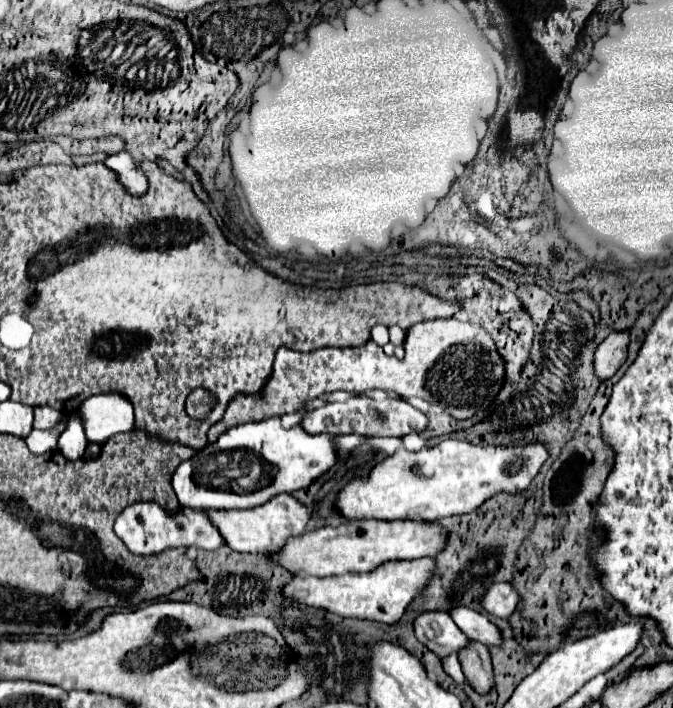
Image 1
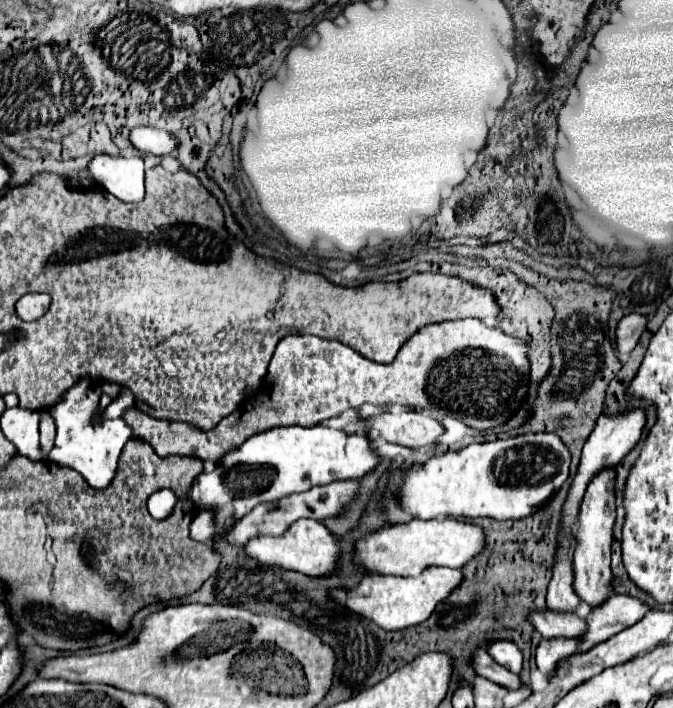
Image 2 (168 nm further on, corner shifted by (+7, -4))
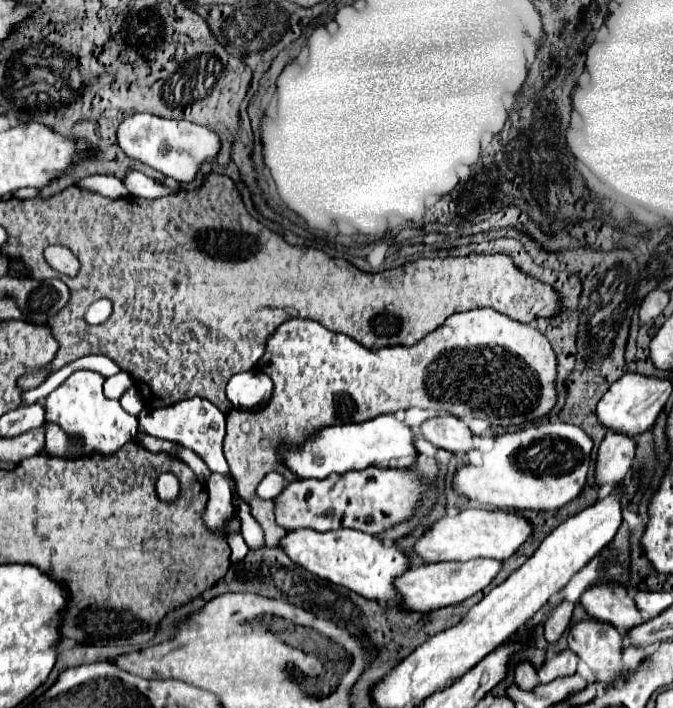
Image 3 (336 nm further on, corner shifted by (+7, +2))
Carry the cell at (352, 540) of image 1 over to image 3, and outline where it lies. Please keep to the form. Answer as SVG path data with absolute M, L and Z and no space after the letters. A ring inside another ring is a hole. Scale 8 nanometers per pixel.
M467 509L455 517L443 517L437 521L415 545L415 553L425 557L429 563L435 561L467 561L475 557L507 559L531 537L533 525L527 517L505 509Z

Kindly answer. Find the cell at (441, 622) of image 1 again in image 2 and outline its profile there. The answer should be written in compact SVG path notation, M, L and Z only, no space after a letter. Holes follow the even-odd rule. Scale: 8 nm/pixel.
M475 649L473 657L469 659L469 665L477 675L487 677L489 681L495 681L497 685L503 685L507 689L519 689L521 687L519 675L513 675L511 671L507 671L505 667L495 663L483 649Z

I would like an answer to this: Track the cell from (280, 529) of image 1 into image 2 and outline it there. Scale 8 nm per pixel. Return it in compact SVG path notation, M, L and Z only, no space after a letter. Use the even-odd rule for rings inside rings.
M299 519L297 523L291 523L281 535L257 535L243 545L243 551L247 553L247 557L259 561L261 565L283 567L311 577L329 575L335 569L339 557L337 539L315 519Z

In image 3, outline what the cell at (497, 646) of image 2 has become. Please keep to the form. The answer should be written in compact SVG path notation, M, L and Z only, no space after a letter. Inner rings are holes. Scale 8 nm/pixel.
M519 663L515 667L515 683L519 685L519 689L535 689L539 679L537 679L537 671L531 667L531 663Z

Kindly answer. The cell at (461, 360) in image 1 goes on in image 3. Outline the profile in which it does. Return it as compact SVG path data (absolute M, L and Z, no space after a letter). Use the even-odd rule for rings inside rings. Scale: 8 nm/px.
M473 309L473 311L465 311L465 313L455 313L451 315L439 329L435 329L433 333L429 333L429 337L425 337L423 341L419 341L417 345L413 347L381 347L377 351L373 349L367 349L363 345L359 345L355 339L351 339L349 335L341 335L341 333L333 333L325 327L321 327L317 321L311 321L311 319L289 319L285 323L281 323L267 339L265 343L265 355L261 357L261 361L255 365L257 371L261 373L267 373L273 383L275 383L275 393L273 393L273 399L267 407L263 409L253 409L253 411L229 411L227 413L227 435L225 435L225 443L223 443L223 451L225 451L225 459L229 463L229 471L235 479L235 495L241 497L245 503L249 503L251 507L251 515L257 519L257 523L263 527L265 531L265 543L267 547L279 547L281 543L281 535L285 535L287 531L281 529L273 517L273 501L265 501L265 499L259 499L255 495L255 489L257 485L261 483L261 479L265 477L265 473L269 471L275 471L275 467L281 469L281 475L287 479L287 481L297 481L299 477L293 477L293 473L285 473L285 465L281 465L281 461L277 461L277 445L281 445L281 441L301 441L301 437L305 437L305 433L313 433L313 429L321 429L321 425L345 425L345 421L369 421L377 415L385 415L385 413L395 413L399 409L409 409L409 407L421 407L421 409L431 409L433 403L441 403L447 401L447 403L465 403L469 405L473 411L479 411L481 415L485 417L493 417L495 425L503 425L503 427L509 427L509 425L523 425L523 423L529 423L529 421L535 421L537 417L543 417L547 415L555 403L557 403L557 355L551 347L551 343L547 341L547 337L533 329L531 325L525 325L525 323L519 323L503 313L495 313L493 309ZM465 351L465 357L469 357L469 363L465 363L467 367L461 371L461 367L457 367L461 355Z

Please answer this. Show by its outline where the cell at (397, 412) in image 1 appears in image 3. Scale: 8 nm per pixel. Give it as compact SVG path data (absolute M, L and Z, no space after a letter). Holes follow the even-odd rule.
M435 417L419 427L419 433L433 445L451 453L469 453L475 449L473 431L459 417Z

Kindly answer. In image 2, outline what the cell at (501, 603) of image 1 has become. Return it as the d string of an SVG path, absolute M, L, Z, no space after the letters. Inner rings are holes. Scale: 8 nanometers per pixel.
M533 609L527 613L527 621L543 637L577 637L585 633L585 623L577 613Z

